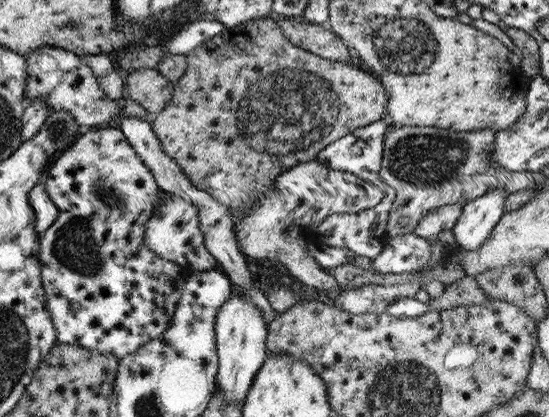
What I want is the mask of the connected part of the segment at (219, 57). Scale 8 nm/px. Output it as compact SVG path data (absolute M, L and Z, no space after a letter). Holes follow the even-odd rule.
M268 16L251 18L247 23L239 24L235 27L225 27L223 32L212 38L203 39L199 48L189 51L185 55L187 60L185 72L173 84L169 102L161 111L156 113L155 119L151 122L151 128L160 142L160 149L173 160L174 164L177 164L177 167L187 176L187 180L191 181L193 186L203 190L203 192L207 192L213 200L221 202L223 206L227 206L227 212L229 212L232 222L243 220L243 216L245 216L243 212L249 210L255 204L255 200L259 200L259 194L263 194L263 192L273 188L273 180L275 180L275 176L279 176L279 173L294 168L297 164L313 160L321 148L349 134L351 131L367 126L367 124L371 124L376 120L386 119L387 91L383 89L383 85L379 83L371 72L362 68L356 61L353 63L329 62L327 59L315 56L315 54L291 44L289 40L283 37L276 23ZM217 172L223 174L221 176L223 178L221 186L219 188L211 188L209 180Z

